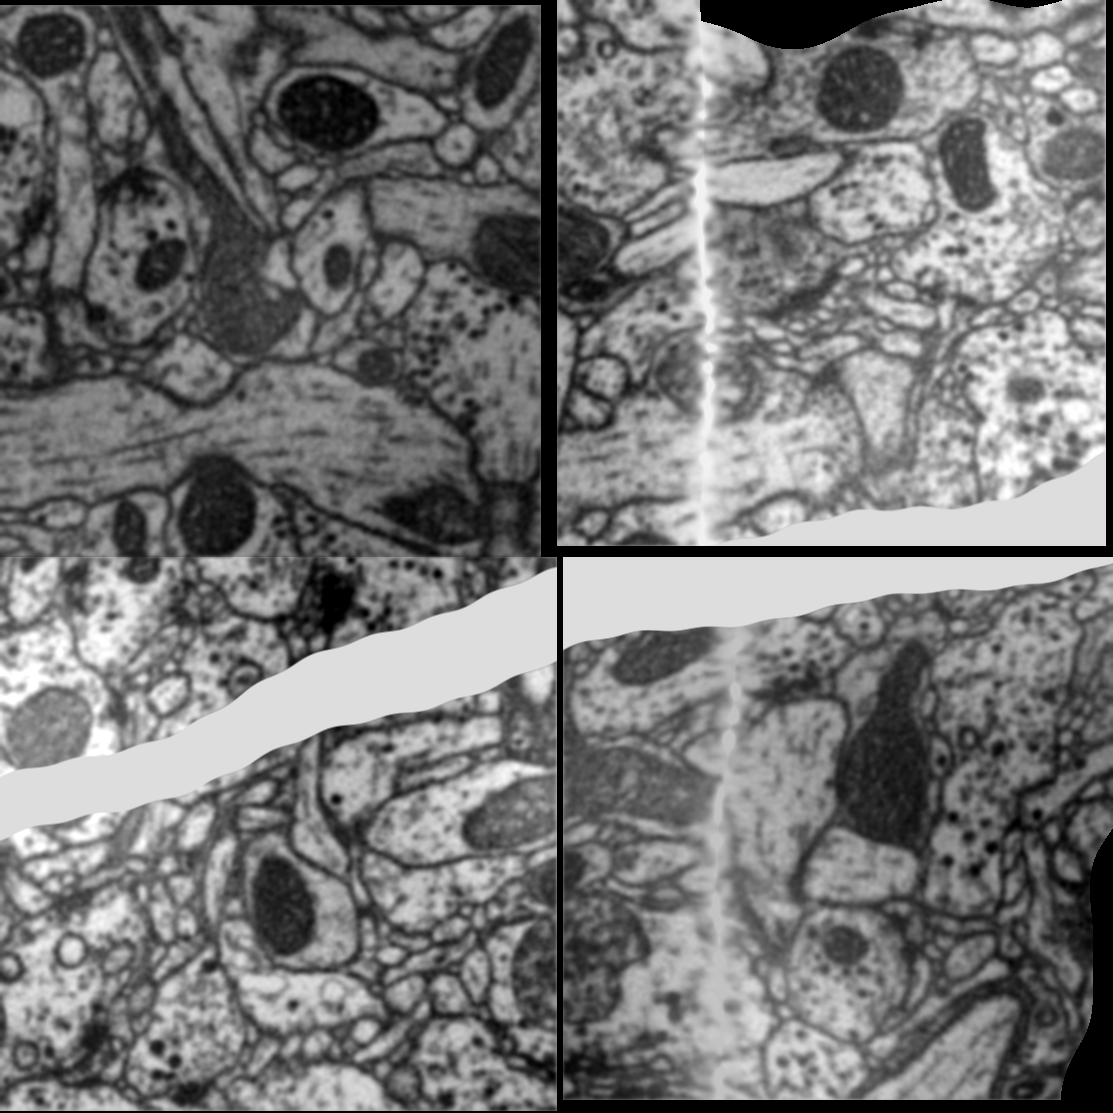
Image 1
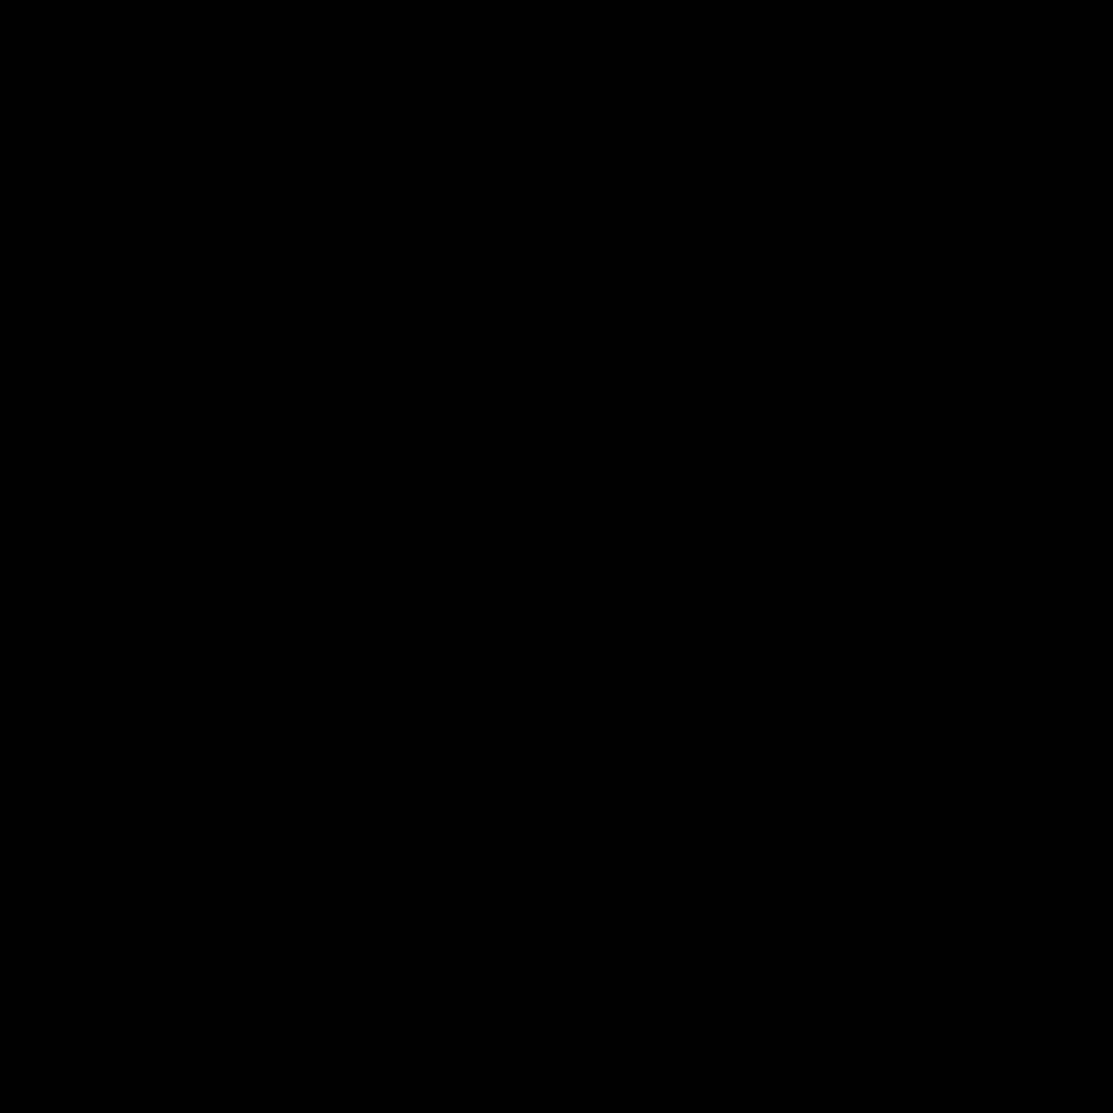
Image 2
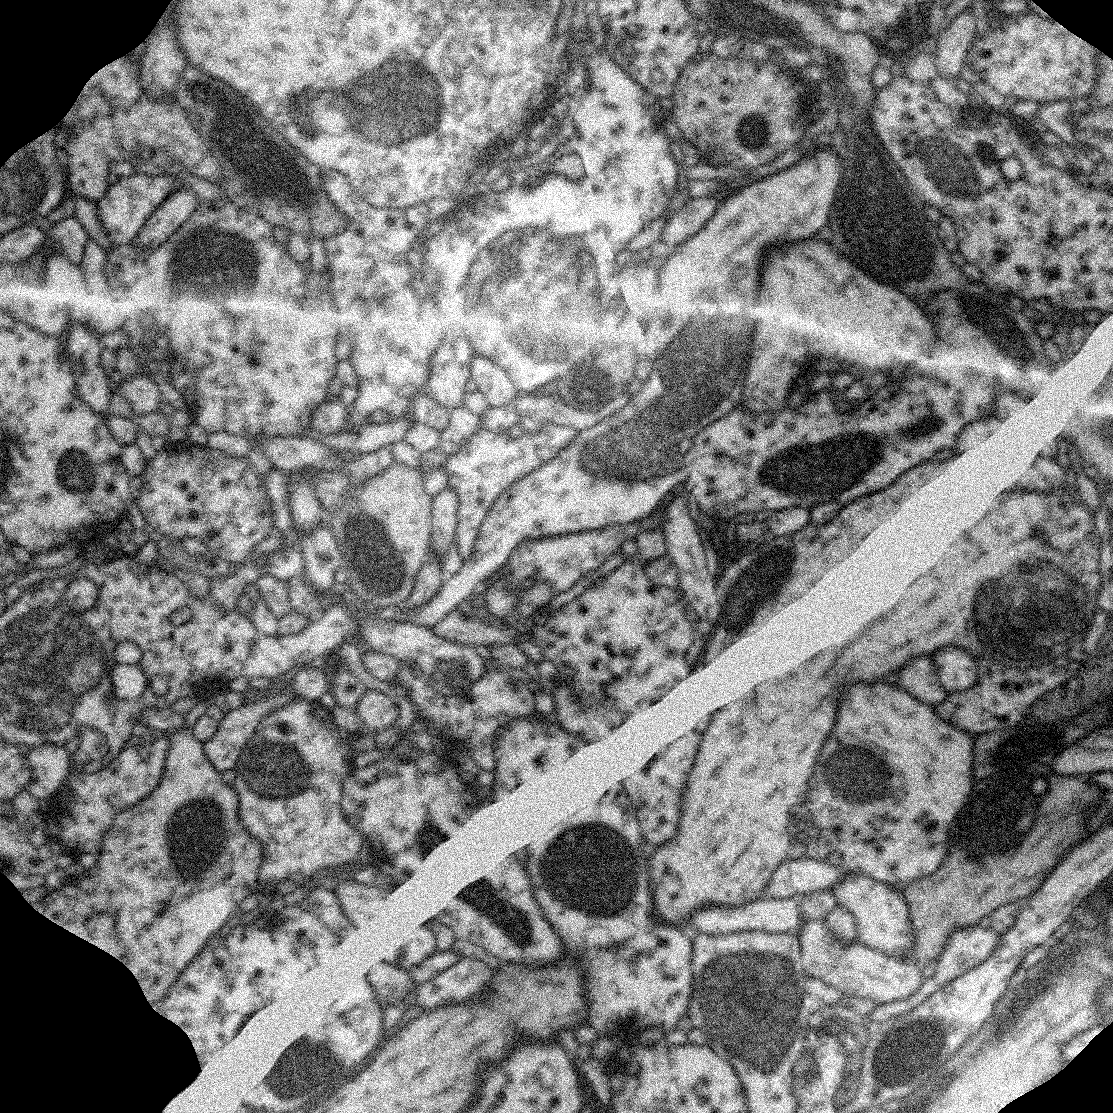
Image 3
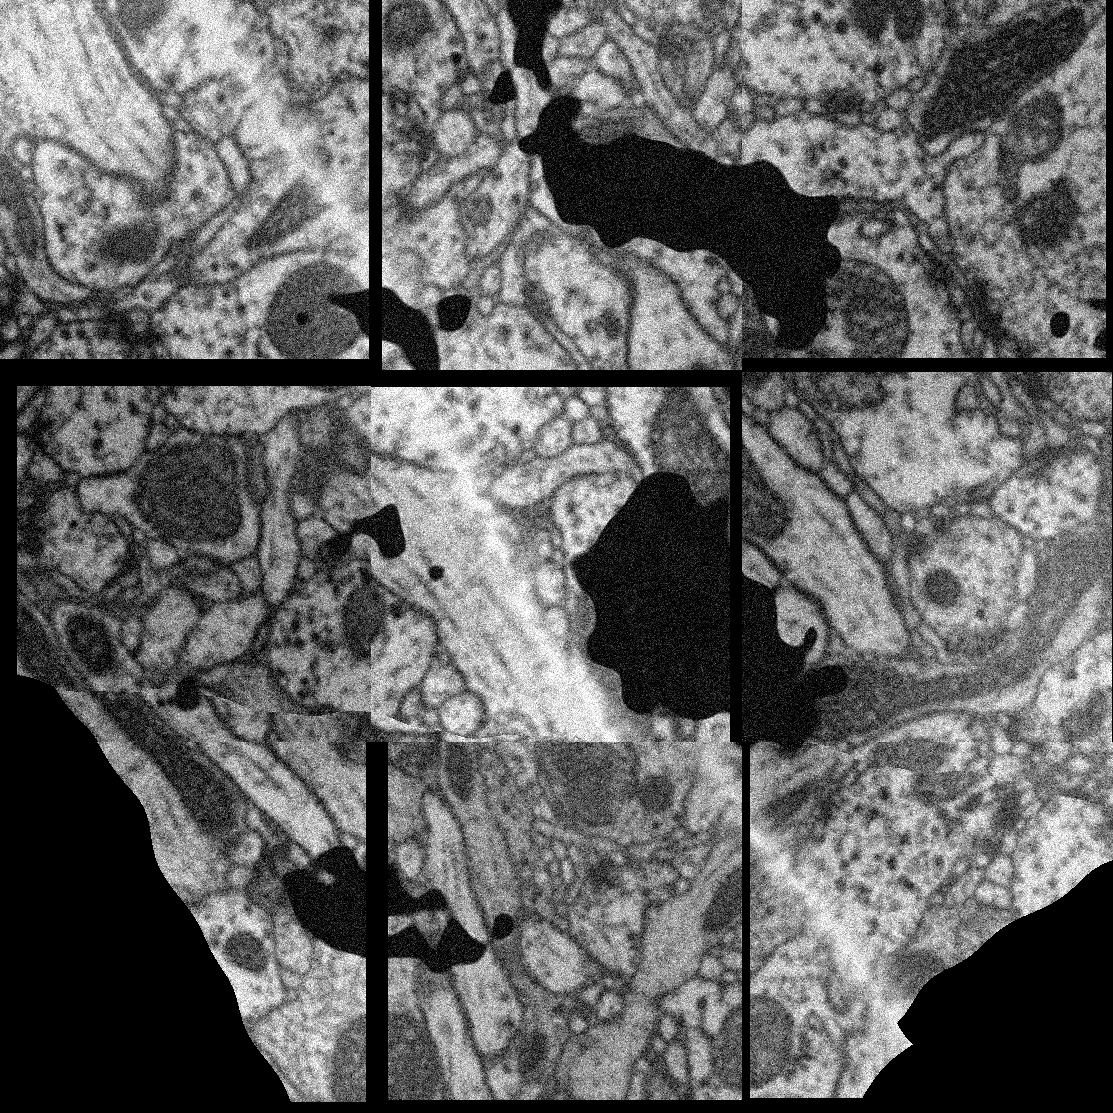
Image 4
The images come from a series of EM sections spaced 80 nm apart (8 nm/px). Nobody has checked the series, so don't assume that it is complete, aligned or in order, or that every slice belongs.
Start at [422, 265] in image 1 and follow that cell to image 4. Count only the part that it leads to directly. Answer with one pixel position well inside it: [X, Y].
[225, 633]

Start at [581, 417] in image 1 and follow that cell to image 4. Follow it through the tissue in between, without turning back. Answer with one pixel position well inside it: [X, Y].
[441, 684]

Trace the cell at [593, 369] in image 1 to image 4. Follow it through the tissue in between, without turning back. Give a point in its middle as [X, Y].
[461, 717]

